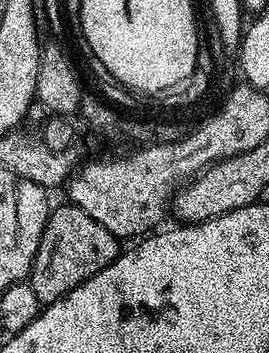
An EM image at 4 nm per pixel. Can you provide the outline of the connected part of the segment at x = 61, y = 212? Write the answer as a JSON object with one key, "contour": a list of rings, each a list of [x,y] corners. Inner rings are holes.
{"contour":[[[64,204],[50,211],[47,223],[41,236],[41,244],[37,248],[37,256],[31,265],[29,281],[33,293],[40,304],[50,304],[61,300],[73,288],[77,288],[85,280],[97,276],[101,268],[113,264],[121,253],[121,242],[109,232],[109,228],[97,224],[93,216],[81,212],[81,208]]]}

